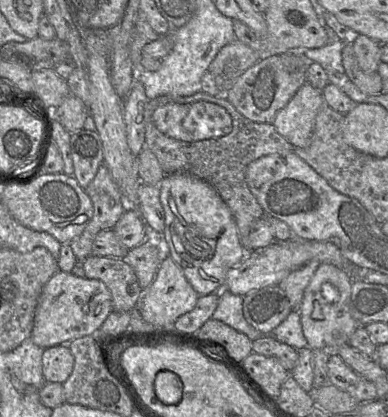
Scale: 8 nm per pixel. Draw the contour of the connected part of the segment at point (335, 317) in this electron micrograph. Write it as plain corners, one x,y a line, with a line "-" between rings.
321,263
318,269
315,271
310,283
308,284
308,286
304,291
303,299
299,308
293,309
293,310
298,310
298,312
300,313
303,334
308,342
308,347
311,348
312,350
323,350
328,352
334,352
342,345
349,344
351,335
360,326
360,324
353,318
353,316
350,313
350,297
351,297
351,287
352,287
353,280
354,279
346,271
329,263

